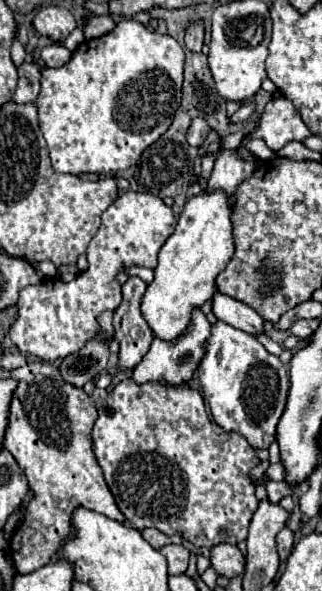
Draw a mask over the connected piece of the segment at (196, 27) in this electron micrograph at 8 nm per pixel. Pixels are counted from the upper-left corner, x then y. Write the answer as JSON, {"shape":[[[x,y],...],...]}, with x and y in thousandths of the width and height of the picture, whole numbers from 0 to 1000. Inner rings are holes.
{"shape":[[[624,34],[581,41],[581,51],[575,51],[575,78],[593,88],[624,88],[624,81],[630,81],[630,61],[637,61],[637,44],[630,44]]]}

